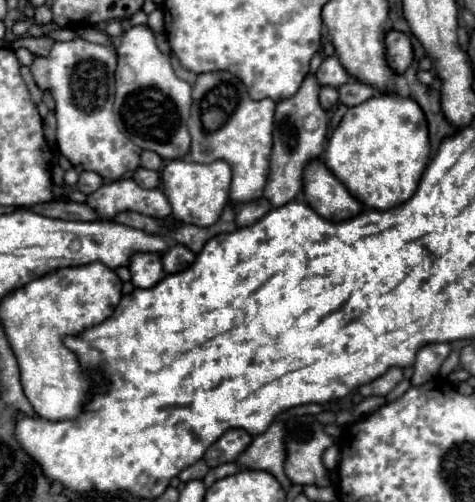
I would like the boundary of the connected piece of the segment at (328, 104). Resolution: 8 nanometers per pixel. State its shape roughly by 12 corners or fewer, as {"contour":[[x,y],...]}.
{"contour":[[323,86],[319,100],[325,110],[339,100],[337,88]]}

